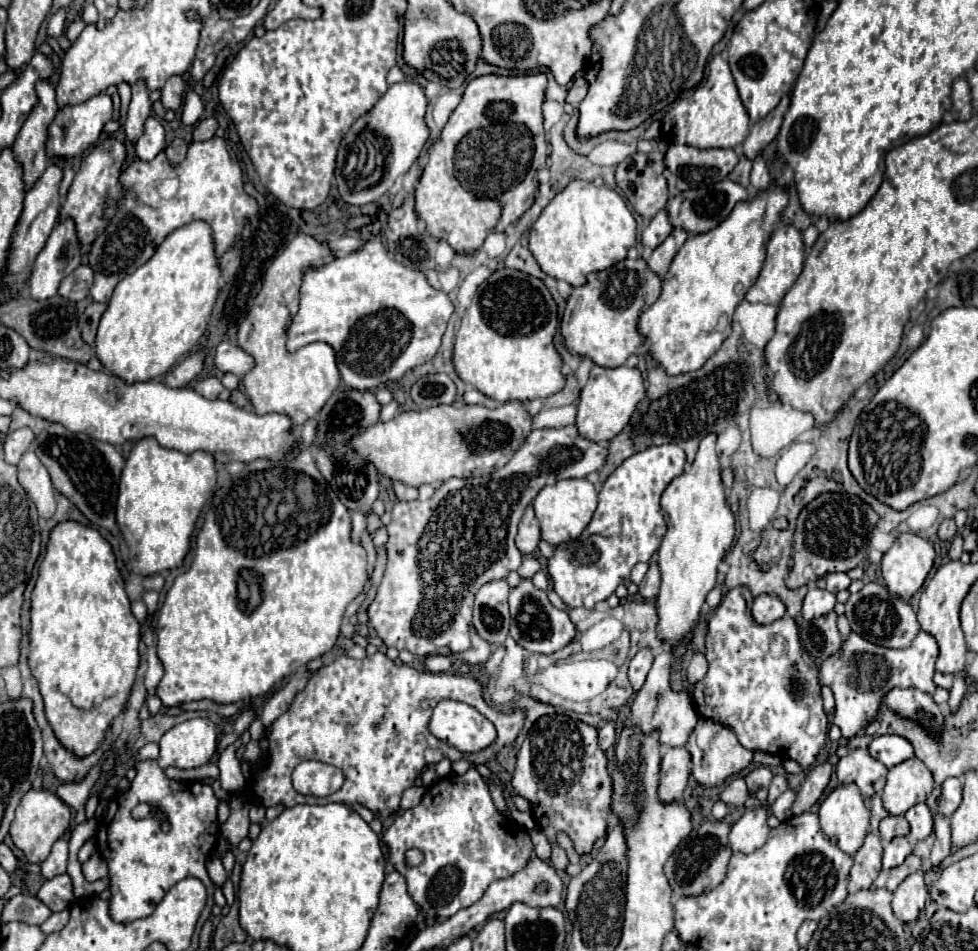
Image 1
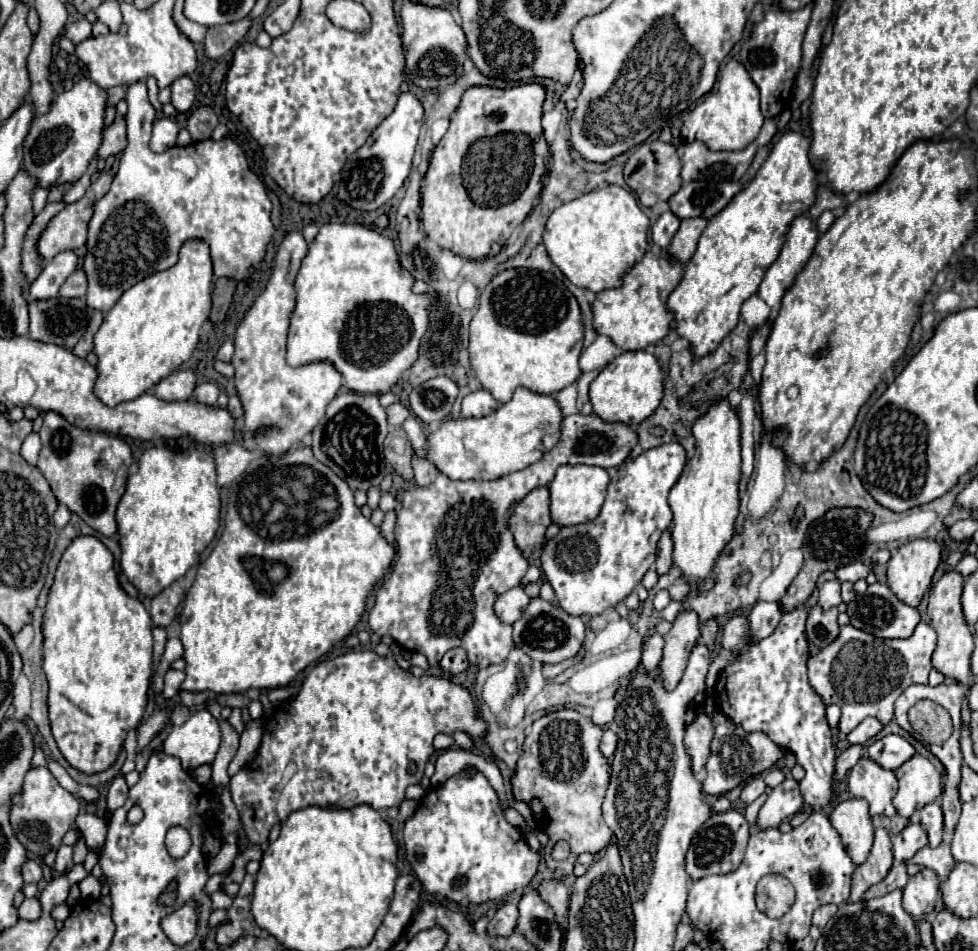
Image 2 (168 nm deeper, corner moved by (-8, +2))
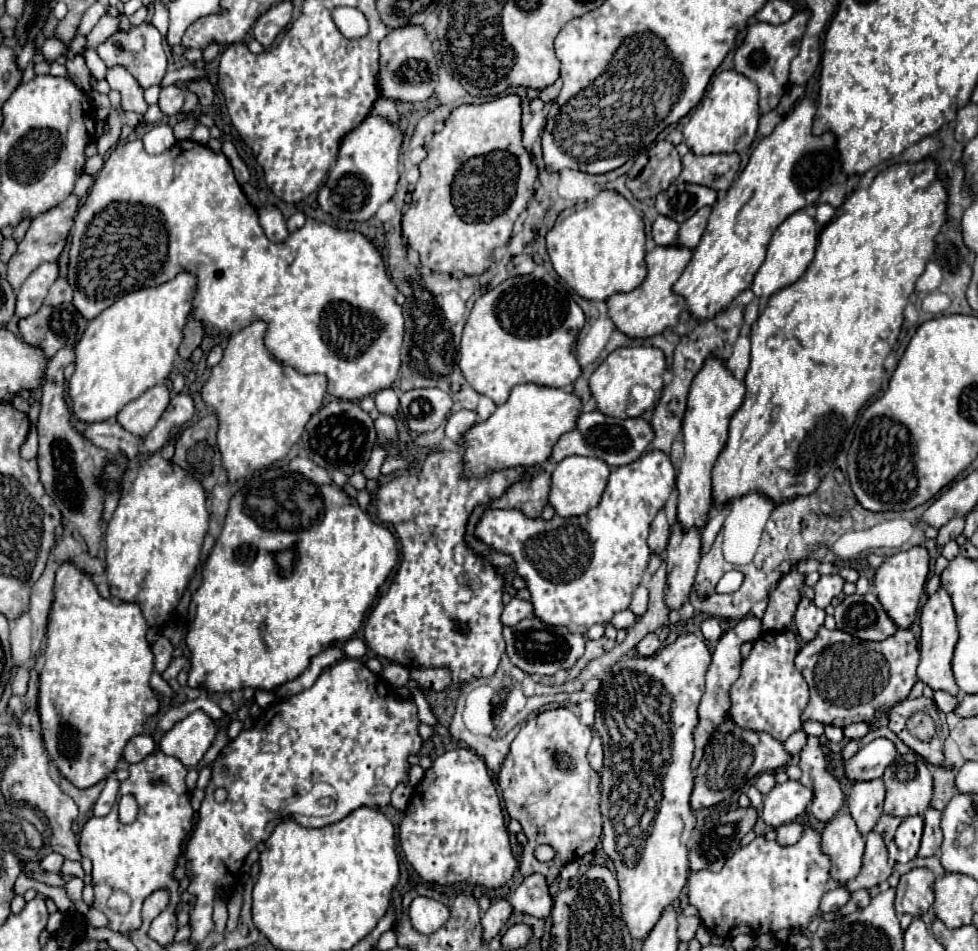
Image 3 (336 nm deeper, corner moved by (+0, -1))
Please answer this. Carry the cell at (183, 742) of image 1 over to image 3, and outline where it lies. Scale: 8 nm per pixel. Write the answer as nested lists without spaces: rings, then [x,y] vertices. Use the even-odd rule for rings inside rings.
[[[194,711],[178,721],[160,741],[160,751],[182,761],[184,767],[196,767],[216,737],[216,725],[204,711]]]

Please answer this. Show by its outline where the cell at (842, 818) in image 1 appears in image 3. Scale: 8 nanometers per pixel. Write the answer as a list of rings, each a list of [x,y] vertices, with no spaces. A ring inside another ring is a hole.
[[[838,813],[822,831],[822,849],[832,859],[832,875],[838,883],[848,883],[858,875],[864,855],[864,839],[850,813]]]

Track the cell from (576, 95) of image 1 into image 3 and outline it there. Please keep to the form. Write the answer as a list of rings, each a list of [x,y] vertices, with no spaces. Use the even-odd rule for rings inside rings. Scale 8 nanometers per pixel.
[[[558,79],[556,83],[552,83],[550,87],[546,87],[546,89],[542,89],[542,91],[540,91],[540,99],[542,99],[542,101],[546,101],[546,103],[550,103],[550,101],[554,101],[554,99],[558,97],[560,89],[562,89],[562,81]]]

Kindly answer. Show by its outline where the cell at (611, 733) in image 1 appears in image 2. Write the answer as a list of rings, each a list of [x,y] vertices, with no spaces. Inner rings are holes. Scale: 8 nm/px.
[[[604,730],[604,736],[602,736],[602,742],[600,742],[600,752],[610,758],[616,750],[616,732],[614,730]]]

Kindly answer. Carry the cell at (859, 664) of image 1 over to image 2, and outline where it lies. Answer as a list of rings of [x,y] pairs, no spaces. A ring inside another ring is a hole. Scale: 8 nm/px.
[[[920,622],[914,630],[914,634],[908,640],[884,640],[876,638],[872,634],[866,634],[862,630],[856,630],[854,626],[846,624],[840,626],[838,638],[822,648],[818,654],[812,654],[808,660],[808,678],[810,686],[818,696],[822,696],[822,702],[826,706],[838,704],[842,708],[842,718],[840,718],[840,730],[844,734],[852,732],[864,718],[872,716],[880,720],[882,724],[888,724],[894,718],[894,702],[896,698],[910,686],[910,684],[928,684],[928,674],[932,670],[930,656],[936,648],[936,632],[928,622]]]

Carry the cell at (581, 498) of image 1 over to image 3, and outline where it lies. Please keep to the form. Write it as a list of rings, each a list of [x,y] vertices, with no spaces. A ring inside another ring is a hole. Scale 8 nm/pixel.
[[[566,457],[558,463],[558,467],[552,473],[552,485],[550,485],[550,505],[554,507],[556,515],[560,517],[580,517],[586,515],[590,509],[594,509],[606,489],[610,469],[606,463],[594,457]]]

